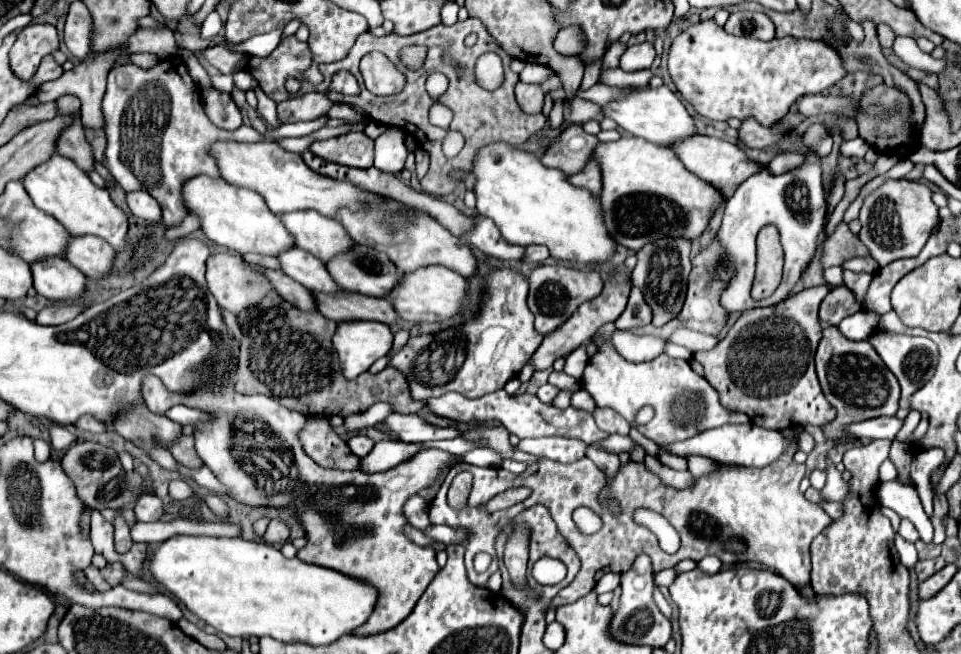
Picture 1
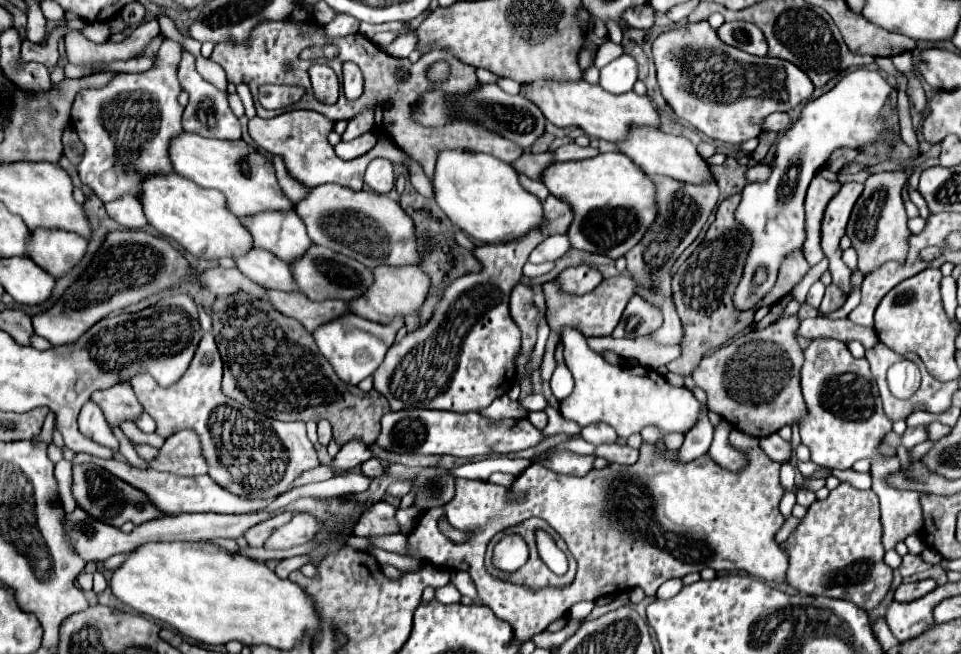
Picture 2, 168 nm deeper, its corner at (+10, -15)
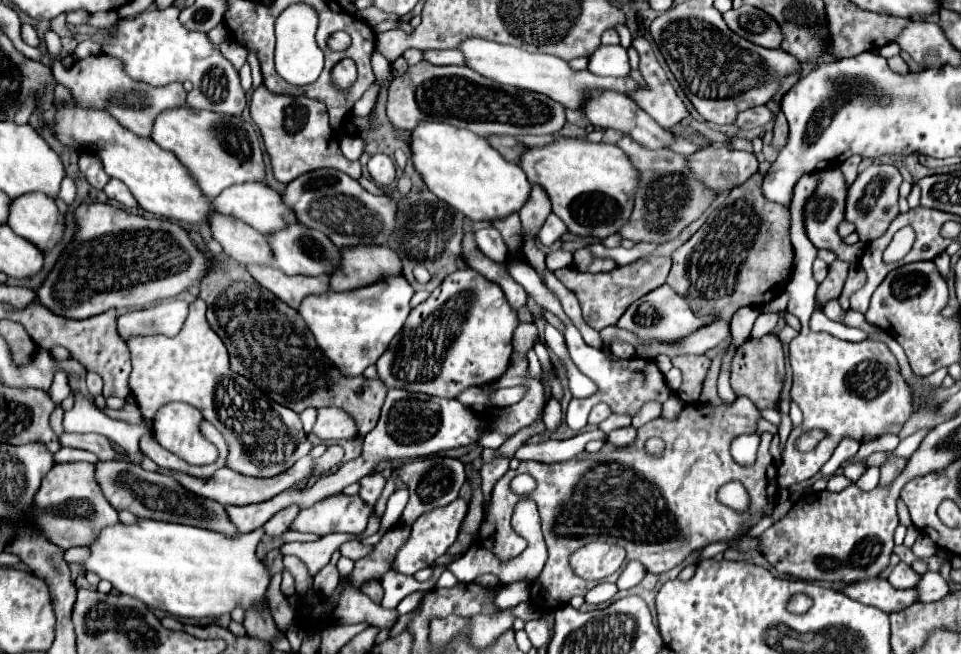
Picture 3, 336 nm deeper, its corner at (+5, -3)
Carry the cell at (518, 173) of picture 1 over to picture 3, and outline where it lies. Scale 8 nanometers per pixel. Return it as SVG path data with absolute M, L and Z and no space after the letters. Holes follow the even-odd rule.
M424 121L412 129L410 149L414 167L426 181L428 189L472 221L492 223L518 213L530 197L532 185L518 163L502 159L486 139L470 131L462 131L446 123Z

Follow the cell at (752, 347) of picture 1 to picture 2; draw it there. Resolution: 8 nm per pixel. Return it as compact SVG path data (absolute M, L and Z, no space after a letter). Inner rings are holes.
M795 315L785 317L763 331L749 331L735 337L731 345L727 343L705 357L695 369L693 381L707 393L709 411L755 437L767 437L783 425L797 423L805 415L799 387L803 349L795 339L797 329L799 319Z

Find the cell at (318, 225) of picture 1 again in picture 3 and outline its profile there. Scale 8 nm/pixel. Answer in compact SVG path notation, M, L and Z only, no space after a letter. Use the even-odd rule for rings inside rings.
M244 183L244 185L228 187L212 203L214 203L216 211L220 211L224 215L234 215L236 219L242 219L244 223L248 223L250 227L254 227L256 231L260 231L264 235L282 231L282 227L288 227L290 223L296 221L294 211L290 211L286 207L286 203L282 203L282 195L264 183Z

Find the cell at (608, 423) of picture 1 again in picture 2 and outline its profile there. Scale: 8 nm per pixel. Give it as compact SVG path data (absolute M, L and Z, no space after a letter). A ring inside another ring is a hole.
M593 423L581 429L581 437L593 445L601 445L601 443L615 443L617 441L617 433L613 431L613 427L609 427L607 423Z

